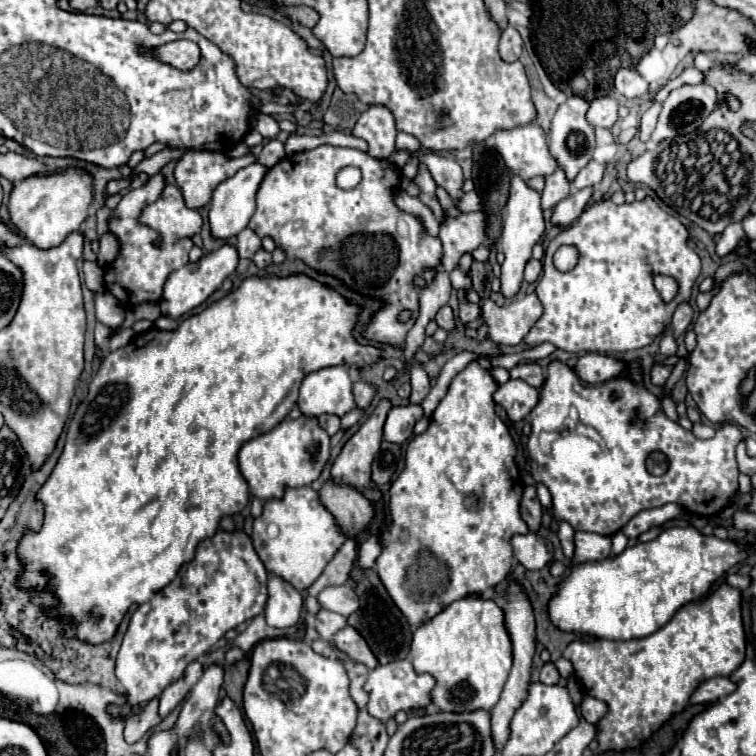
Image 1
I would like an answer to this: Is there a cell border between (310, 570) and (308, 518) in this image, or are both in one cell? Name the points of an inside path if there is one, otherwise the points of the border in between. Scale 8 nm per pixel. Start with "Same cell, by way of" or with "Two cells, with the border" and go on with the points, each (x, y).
Same cell, by way of (302, 544)

